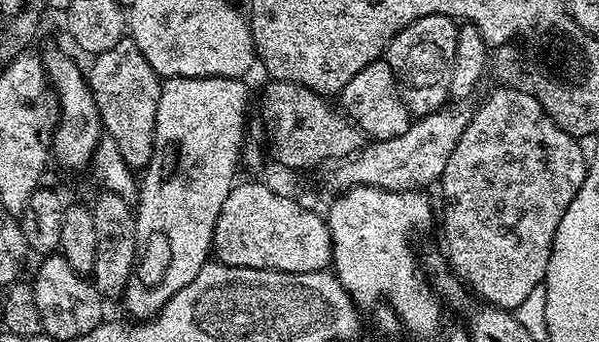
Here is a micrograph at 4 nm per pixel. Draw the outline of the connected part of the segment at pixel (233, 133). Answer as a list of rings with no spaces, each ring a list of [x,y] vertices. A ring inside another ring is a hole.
[[[176,76],[166,77],[161,83],[161,95],[159,96],[159,108],[157,109],[157,115],[155,116],[155,136],[153,137],[153,155],[149,161],[148,166],[143,171],[143,177],[139,182],[139,193],[135,199],[135,213],[137,219],[137,260],[135,267],[135,280],[130,281],[126,284],[125,291],[123,293],[123,301],[125,300],[125,310],[130,314],[130,319],[133,320],[148,320],[153,315],[158,314],[163,308],[163,304],[167,304],[167,300],[171,300],[171,296],[175,296],[175,292],[179,292],[179,288],[187,288],[187,284],[191,284],[191,280],[195,280],[195,276],[199,276],[199,268],[203,268],[205,263],[210,261],[211,251],[213,249],[213,233],[215,232],[215,224],[219,220],[219,212],[223,208],[223,200],[227,200],[227,196],[233,191],[235,185],[235,179],[238,177],[237,174],[237,162],[239,166],[239,159],[243,154],[243,139],[246,137],[245,134],[245,105],[249,102],[249,90],[244,86],[242,79],[237,76],[230,76],[227,78],[178,78]]]

